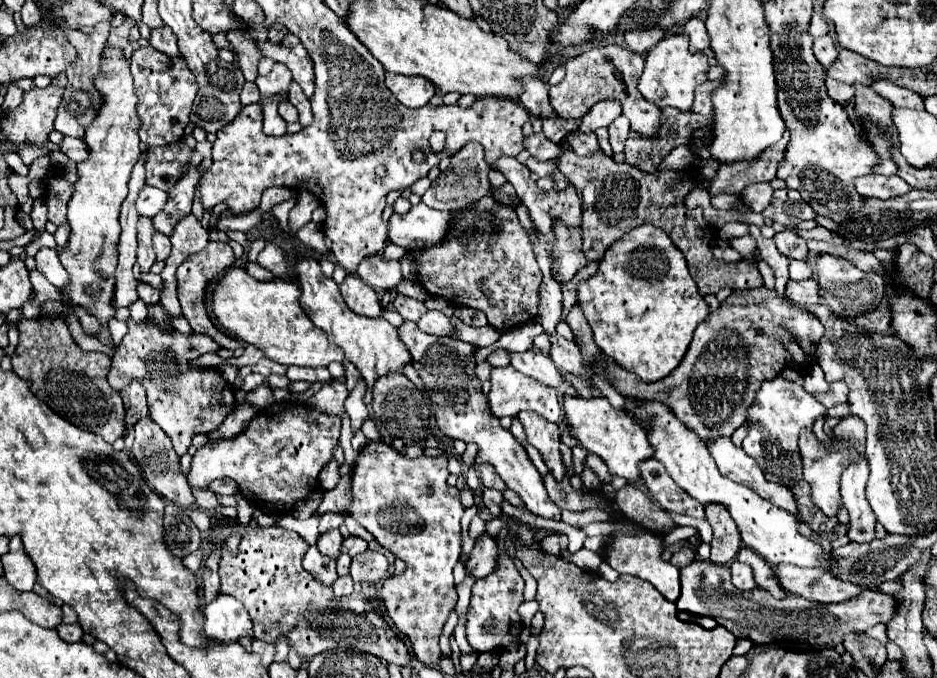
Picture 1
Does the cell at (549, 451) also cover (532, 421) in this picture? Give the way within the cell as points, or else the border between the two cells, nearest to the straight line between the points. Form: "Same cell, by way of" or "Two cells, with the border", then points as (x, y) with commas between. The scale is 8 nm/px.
Same cell, by way of (539, 435)

